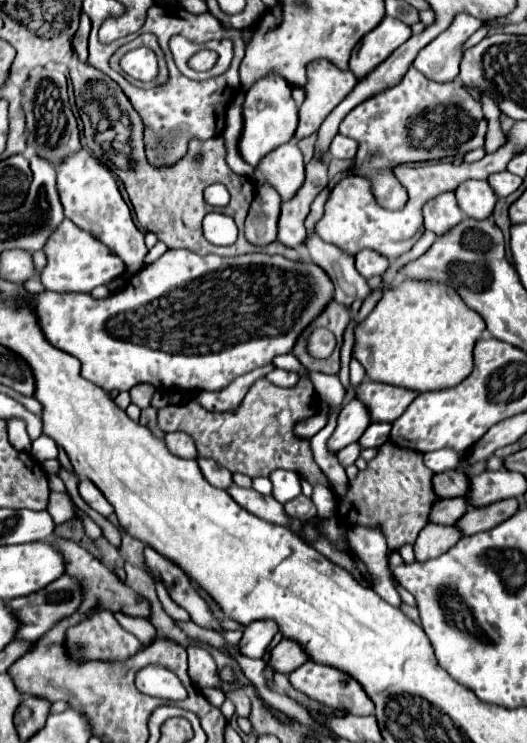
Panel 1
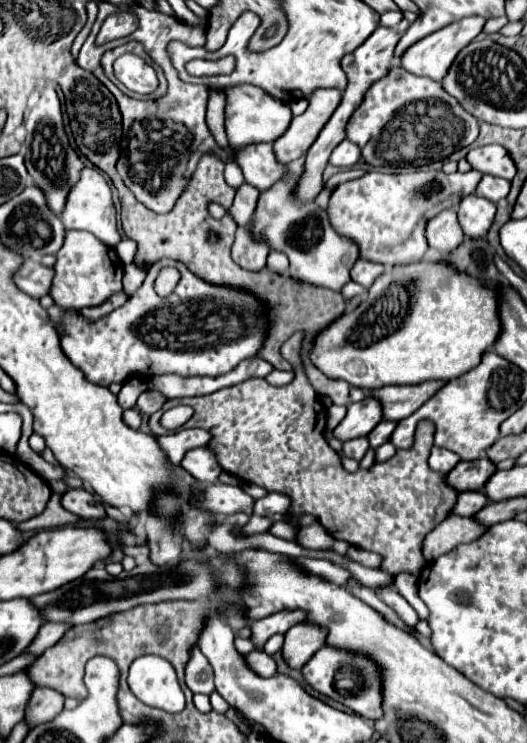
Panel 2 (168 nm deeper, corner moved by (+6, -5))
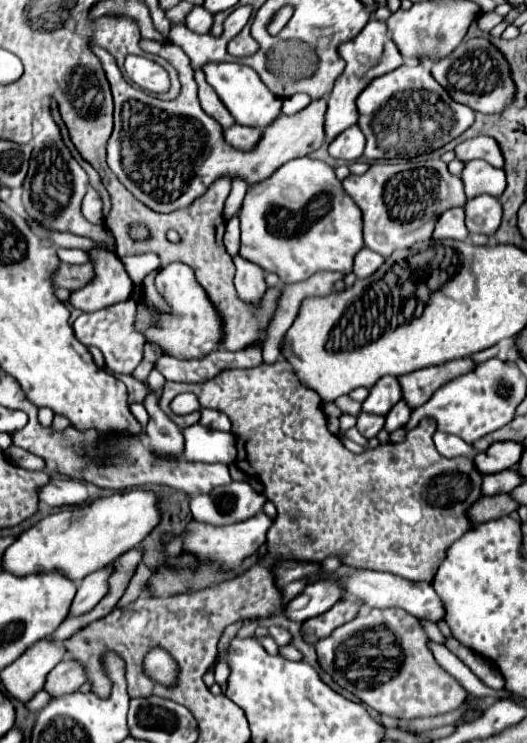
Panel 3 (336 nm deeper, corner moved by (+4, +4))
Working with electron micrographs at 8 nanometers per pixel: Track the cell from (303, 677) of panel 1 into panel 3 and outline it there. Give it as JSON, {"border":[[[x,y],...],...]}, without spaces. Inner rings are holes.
{"border":[[[374,608],[358,614],[316,644],[320,666],[342,688],[358,696],[370,708],[394,718],[436,716],[460,708],[468,692],[454,676],[444,672],[426,646],[428,636],[420,622],[396,608]]]}

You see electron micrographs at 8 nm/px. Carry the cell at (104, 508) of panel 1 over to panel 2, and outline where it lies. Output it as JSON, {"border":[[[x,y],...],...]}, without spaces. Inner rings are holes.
{"border":[[[70,489],[68,493],[62,495],[60,503],[66,511],[78,515],[80,519],[102,519],[102,517],[106,517],[100,501],[82,489]]]}

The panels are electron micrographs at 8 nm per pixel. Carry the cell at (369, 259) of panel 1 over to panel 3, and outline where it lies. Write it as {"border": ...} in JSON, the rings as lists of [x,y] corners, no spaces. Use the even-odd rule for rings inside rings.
{"border":[[[362,248],[354,258],[354,270],[352,272],[358,278],[368,278],[368,274],[374,274],[382,266],[382,262],[384,262],[384,258],[380,254],[372,252],[370,248]]]}

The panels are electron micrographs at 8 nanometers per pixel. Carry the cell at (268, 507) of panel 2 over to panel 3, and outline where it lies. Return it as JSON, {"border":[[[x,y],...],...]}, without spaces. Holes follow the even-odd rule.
{"border":[[[232,482],[220,486],[208,494],[196,496],[190,502],[192,516],[196,522],[226,526],[248,520],[262,512],[268,498],[250,488],[248,482]]]}

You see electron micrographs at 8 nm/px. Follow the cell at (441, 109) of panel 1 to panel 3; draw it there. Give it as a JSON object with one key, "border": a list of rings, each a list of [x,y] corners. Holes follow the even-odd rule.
{"border":[[[402,64],[392,74],[376,78],[360,94],[356,104],[360,114],[358,126],[366,136],[364,156],[368,160],[414,158],[424,152],[434,152],[466,132],[476,118],[476,112],[452,100],[448,90],[434,80],[426,64]]]}

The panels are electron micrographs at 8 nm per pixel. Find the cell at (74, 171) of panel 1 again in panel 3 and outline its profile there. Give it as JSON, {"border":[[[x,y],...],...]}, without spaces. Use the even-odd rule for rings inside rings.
{"border":[[[88,184],[88,192],[86,192],[84,200],[82,200],[82,216],[92,224],[104,224],[102,198],[90,184]]]}

